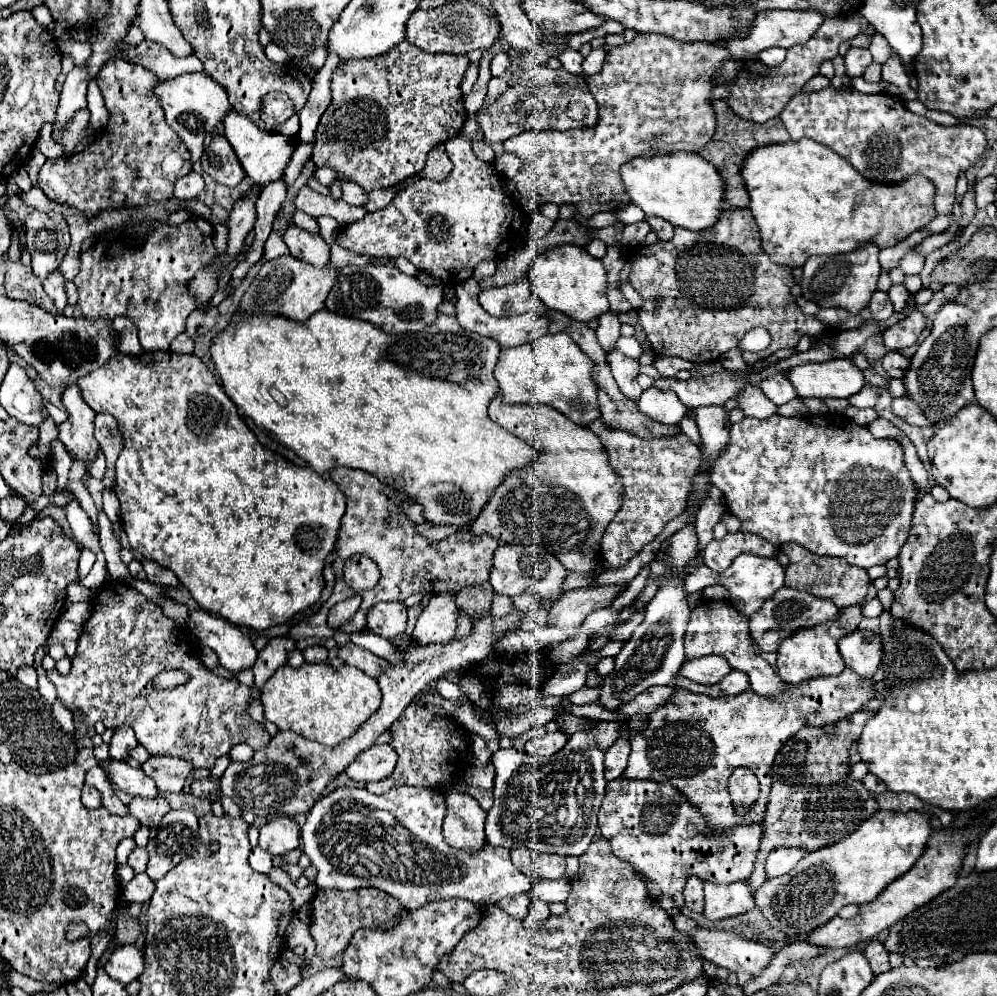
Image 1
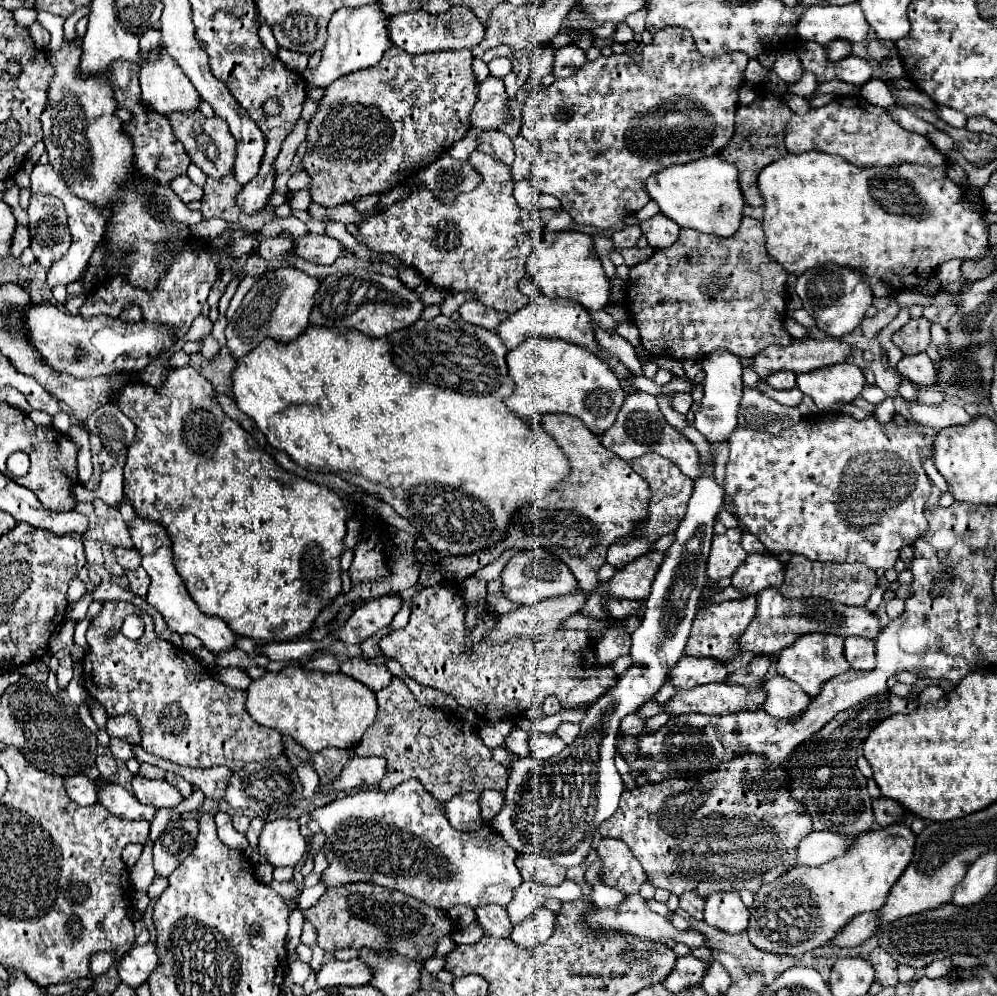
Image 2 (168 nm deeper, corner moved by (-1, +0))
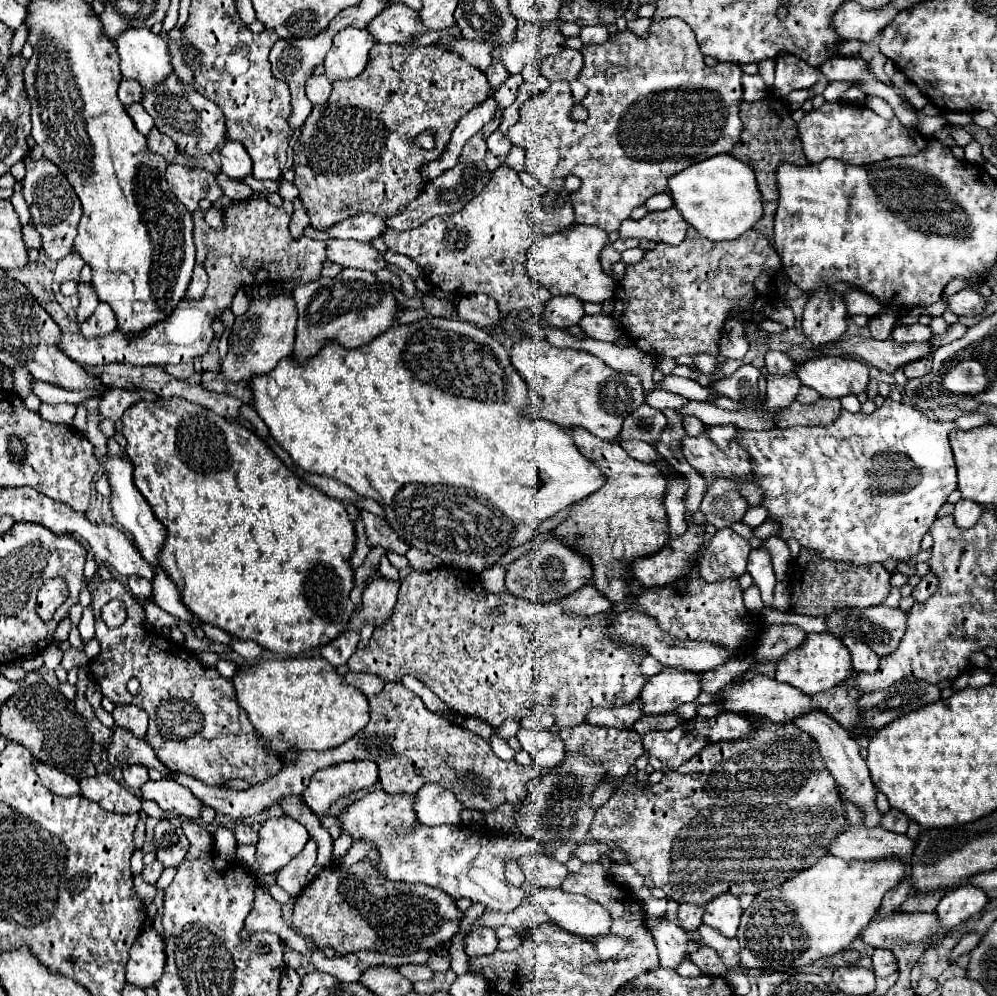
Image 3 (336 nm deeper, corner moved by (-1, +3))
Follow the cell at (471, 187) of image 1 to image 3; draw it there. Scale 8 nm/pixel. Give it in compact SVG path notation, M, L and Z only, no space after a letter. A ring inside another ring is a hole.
M501 165L499 169L493 171L491 181L485 185L485 189L475 197L471 203L467 203L459 213L453 215L441 215L441 217L431 217L417 229L409 231L397 231L397 229L385 229L383 239L389 251L403 253L417 261L429 283L445 293L453 295L473 295L473 293L485 293L493 297L499 305L501 315L511 315L521 309L535 307L539 299L533 293L531 287L531 277L527 275L527 249L537 237L543 237L545 233L541 231L541 223L545 219L543 213L543 195L533 193L527 189L521 181L517 171L513 171L507 165Z

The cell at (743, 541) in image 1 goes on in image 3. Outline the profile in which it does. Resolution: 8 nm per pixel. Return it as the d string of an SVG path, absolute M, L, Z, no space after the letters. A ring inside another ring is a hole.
M719 529L703 549L699 575L711 583L719 579L735 579L745 573L749 551L751 545L747 539L739 537L733 529Z

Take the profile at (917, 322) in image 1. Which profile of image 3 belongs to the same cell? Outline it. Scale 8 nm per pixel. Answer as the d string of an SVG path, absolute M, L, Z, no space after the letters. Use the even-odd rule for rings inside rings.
M915 323L915 325L897 325L893 329L893 341L897 343L927 343L931 339L931 329L927 325Z

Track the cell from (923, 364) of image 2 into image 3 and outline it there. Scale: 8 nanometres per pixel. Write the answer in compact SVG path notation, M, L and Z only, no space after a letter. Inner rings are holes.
M923 357L923 359L917 359L917 361L911 361L905 365L905 375L907 379L913 379L913 377L923 377L931 371L931 359L929 357Z

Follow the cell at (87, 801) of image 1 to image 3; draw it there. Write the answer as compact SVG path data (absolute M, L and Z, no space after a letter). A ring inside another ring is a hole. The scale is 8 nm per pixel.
M35 761L37 765L37 771L39 771L39 777L43 779L43 785L53 791L55 795L61 795L61 797L73 797L73 795L81 795L81 787L79 787L79 781L73 779L71 775L65 775L63 771L59 769L53 769L53 767L45 767L43 763Z

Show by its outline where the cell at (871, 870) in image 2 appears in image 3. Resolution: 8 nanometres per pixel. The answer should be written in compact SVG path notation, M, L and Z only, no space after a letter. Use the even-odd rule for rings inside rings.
M831 855L821 857L813 867L801 871L793 879L785 881L781 887L761 891L749 909L743 911L737 941L741 945L739 967L767 967L781 971L781 967L803 967L811 961L833 955L849 947L849 943L867 927L881 905L887 891L895 889L903 881L907 865L899 857L873 859L873 861L843 861Z

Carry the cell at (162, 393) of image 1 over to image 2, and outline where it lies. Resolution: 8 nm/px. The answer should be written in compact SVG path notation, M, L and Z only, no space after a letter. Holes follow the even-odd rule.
M185 366L185 368L171 368L167 372L165 378L165 386L161 392L155 392L151 386L145 386L137 380L127 382L117 394L117 404L121 408L121 412L135 424L135 440L133 444L127 448L127 464L125 464L125 488L127 488L127 496L135 508L135 512L147 520L155 520L161 522L171 540L173 540L173 564L179 572L179 576L183 578L193 602L203 610L205 616L217 616L221 620L227 622L227 626L231 626L233 632L237 632L239 636L247 636L259 642L291 642L291 640L299 640L301 636L309 634L309 630L313 628L317 616L321 614L323 608L327 608L327 604L337 598L341 594L341 566L339 566L339 558L343 552L343 540L347 534L347 514L345 514L345 502L339 498L339 494L335 494L333 490L329 490L327 486L309 482L305 478L299 478L291 472L285 472L271 454L267 454L257 442L255 438L245 432L235 420L231 420L229 416L225 416L221 412L221 406L213 400L215 392L211 388L211 384L199 374L199 370Z

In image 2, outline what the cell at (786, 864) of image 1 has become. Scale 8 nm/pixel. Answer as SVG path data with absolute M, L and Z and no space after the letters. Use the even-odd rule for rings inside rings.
M813 832L797 848L799 866L819 866L831 858L843 856L855 844L855 836L841 836L835 832Z

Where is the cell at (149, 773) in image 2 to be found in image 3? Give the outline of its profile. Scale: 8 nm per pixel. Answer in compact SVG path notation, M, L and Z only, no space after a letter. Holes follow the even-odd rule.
M131 765L131 767L123 769L123 781L125 781L125 785L139 789L145 781L149 781L149 773L143 765Z

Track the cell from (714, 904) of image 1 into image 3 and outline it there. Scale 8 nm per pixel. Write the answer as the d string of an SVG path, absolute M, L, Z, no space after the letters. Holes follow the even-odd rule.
M723 893L707 903L703 923L713 927L715 931L719 931L725 937L735 937L741 913L743 911L739 907L739 897L731 893Z

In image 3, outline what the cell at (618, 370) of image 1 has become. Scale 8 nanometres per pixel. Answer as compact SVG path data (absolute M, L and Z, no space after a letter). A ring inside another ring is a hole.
M585 315L579 323L579 327L585 331L587 337L605 341L605 343L615 343L619 335L623 335L623 327L615 317L605 317L605 315Z

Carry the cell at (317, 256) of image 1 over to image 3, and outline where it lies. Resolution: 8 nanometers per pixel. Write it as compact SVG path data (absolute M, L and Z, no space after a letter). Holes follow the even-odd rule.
M329 239L327 241L327 261L337 263L341 267L359 267L367 271L379 271L387 267L379 251L375 251L369 243L359 243L359 241Z

